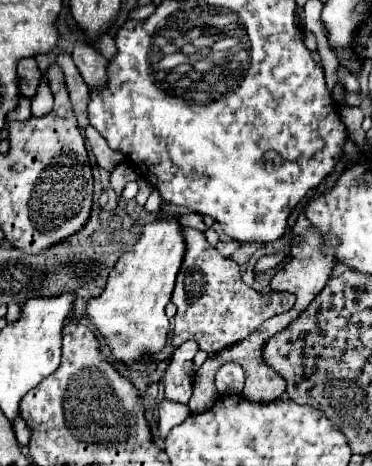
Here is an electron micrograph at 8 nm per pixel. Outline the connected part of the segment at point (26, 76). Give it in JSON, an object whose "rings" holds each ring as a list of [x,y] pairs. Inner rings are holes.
{"rings":[[[24,58],[18,64],[18,76],[20,76],[20,90],[22,96],[26,96],[28,100],[32,100],[38,92],[40,80],[42,80],[42,72],[38,68],[38,62],[34,58]]]}

